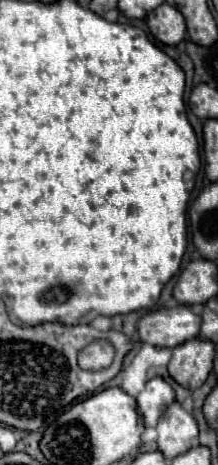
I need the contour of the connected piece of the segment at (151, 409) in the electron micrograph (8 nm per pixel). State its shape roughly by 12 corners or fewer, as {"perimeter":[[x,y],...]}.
{"perimeter":[[159,375],[137,395],[139,411],[149,427],[175,401],[173,387]]}

